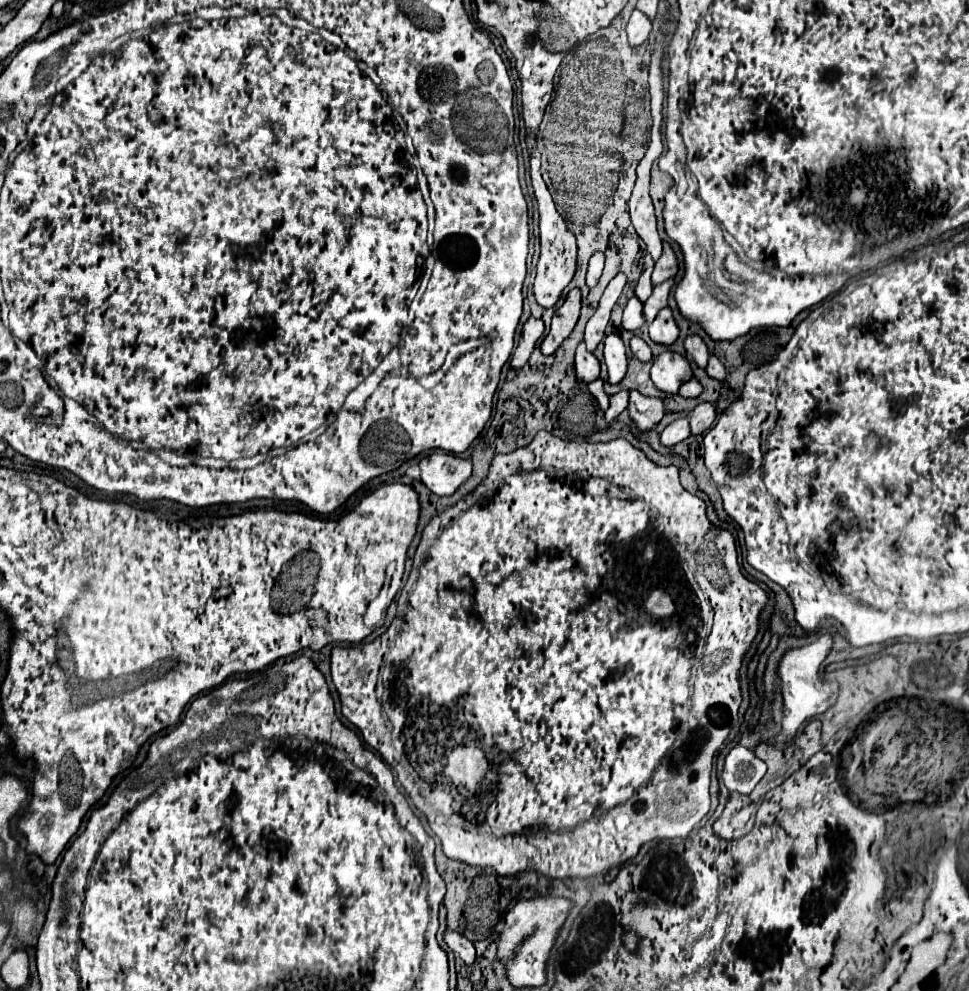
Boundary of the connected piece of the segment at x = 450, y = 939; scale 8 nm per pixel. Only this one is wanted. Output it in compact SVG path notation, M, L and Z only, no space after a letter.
M445 932L445 942L455 952L455 956L459 956L467 966L471 966L475 962L475 948L463 934L459 934L459 932Z

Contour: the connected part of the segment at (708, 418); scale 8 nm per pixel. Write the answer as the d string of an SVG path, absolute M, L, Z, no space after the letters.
M701 402L695 406L695 410L689 414L689 428L691 428L691 436L699 436L705 430L711 428L713 420L715 420L715 406L709 402Z

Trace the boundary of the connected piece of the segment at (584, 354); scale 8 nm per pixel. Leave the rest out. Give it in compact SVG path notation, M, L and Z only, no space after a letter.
M583 342L577 346L575 352L575 374L577 380L583 384L589 384L599 378L599 360L591 352L587 352Z

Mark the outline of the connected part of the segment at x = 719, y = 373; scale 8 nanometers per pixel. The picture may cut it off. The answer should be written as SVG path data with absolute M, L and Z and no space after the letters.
M711 356L711 358L709 358L705 372L707 372L707 376L711 376L711 378L715 378L715 380L719 380L719 382L721 382L721 380L725 380L725 374L727 374L725 366L723 366L723 364L721 364L721 360L719 360L719 358L715 358L715 356Z

